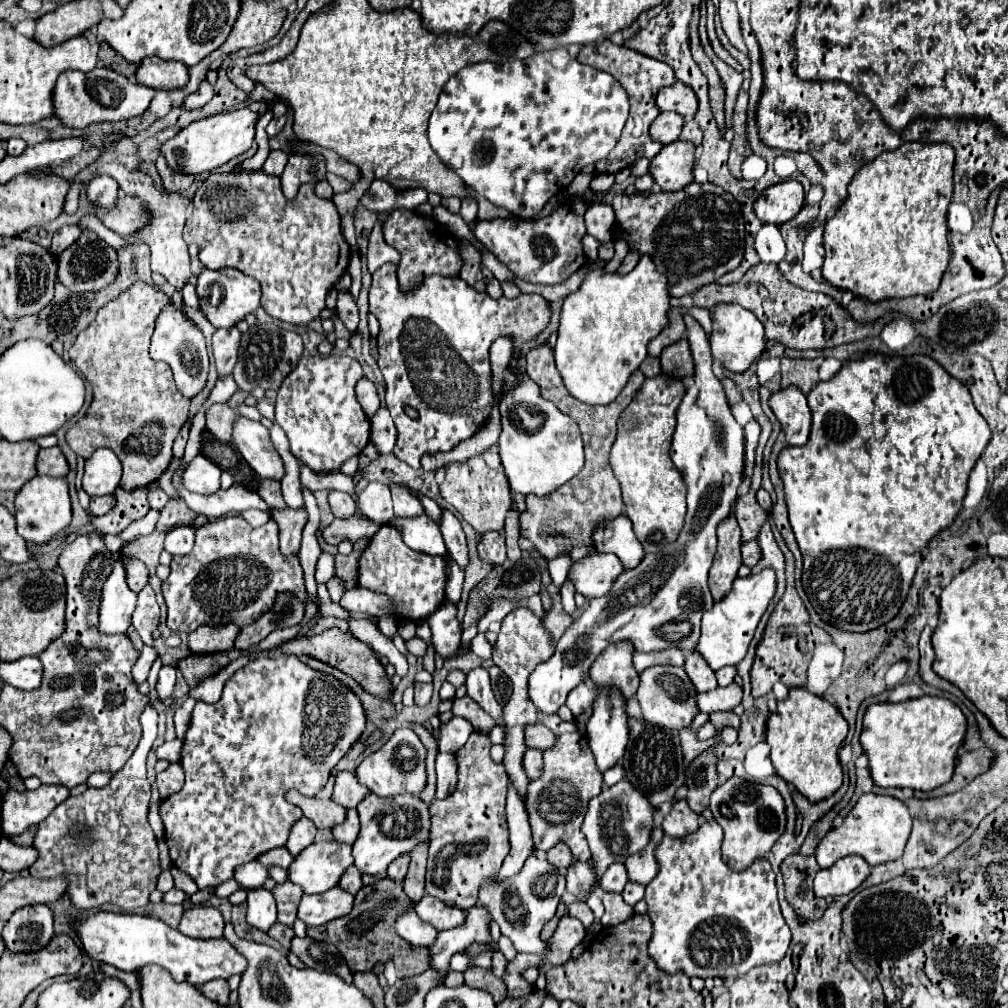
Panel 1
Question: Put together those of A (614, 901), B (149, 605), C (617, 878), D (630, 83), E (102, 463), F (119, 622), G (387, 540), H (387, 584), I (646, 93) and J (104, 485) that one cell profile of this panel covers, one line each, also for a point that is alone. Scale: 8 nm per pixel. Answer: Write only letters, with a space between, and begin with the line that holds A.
A
B
C
D I
E J
F
G H

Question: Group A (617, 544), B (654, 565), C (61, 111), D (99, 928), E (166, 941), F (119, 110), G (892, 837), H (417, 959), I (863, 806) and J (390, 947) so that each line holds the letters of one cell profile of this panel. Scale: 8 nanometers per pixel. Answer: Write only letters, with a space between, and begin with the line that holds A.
A
B
C F
D E
G I
H J

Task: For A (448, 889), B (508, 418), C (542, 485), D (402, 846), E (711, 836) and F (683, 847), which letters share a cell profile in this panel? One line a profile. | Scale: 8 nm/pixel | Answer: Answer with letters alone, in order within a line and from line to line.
A
B C
D
E F

